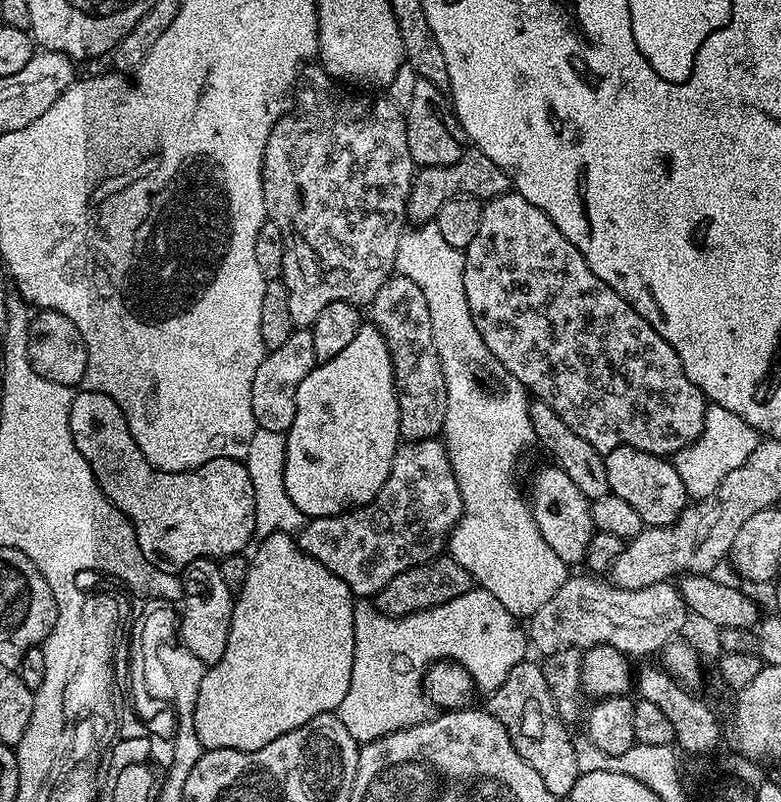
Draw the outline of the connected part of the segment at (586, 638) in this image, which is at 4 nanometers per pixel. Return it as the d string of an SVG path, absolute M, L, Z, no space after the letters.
M592 574L583 575L573 575L569 578L560 587L558 594L554 594L554 598L550 598L550 602L546 602L546 606L542 606L542 610L538 610L530 618L530 624L532 624L530 640L540 654L556 652L559 648L569 646L577 650L587 650L596 644L608 644L629 658L652 656L655 652L657 655L669 640L677 639L683 633L680 631L683 630L684 623L690 620L686 602L675 583L655 584L631 592L629 588L619 587L607 579L604 581L604 578L597 578Z

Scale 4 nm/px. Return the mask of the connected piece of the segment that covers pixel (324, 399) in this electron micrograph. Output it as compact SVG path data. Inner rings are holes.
M361 323L358 334L354 334L354 339L340 353L317 363L312 372L302 378L302 386L298 386L294 422L286 435L286 494L290 494L290 502L298 506L304 517L338 516L361 504L369 504L379 494L380 487L390 474L402 437L390 350L386 346L386 338L382 338L375 324Z

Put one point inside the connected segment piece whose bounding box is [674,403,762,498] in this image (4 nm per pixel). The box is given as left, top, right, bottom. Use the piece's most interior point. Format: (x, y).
(725, 442)

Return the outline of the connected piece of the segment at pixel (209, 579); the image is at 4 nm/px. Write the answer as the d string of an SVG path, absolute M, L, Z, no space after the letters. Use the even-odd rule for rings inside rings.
M212 558L190 562L190 566L185 568L182 573L182 583L184 585L182 615L178 620L180 639L190 650L190 654L194 654L194 658L201 660L205 666L217 664L222 658L222 654L226 654L226 642L228 641L230 626L232 625L234 593L226 587L226 582L222 582L222 570L219 563Z

